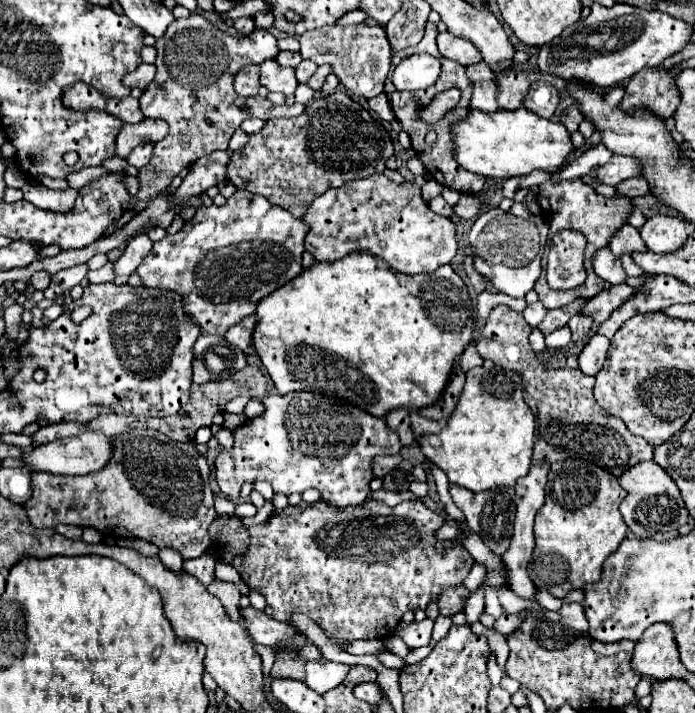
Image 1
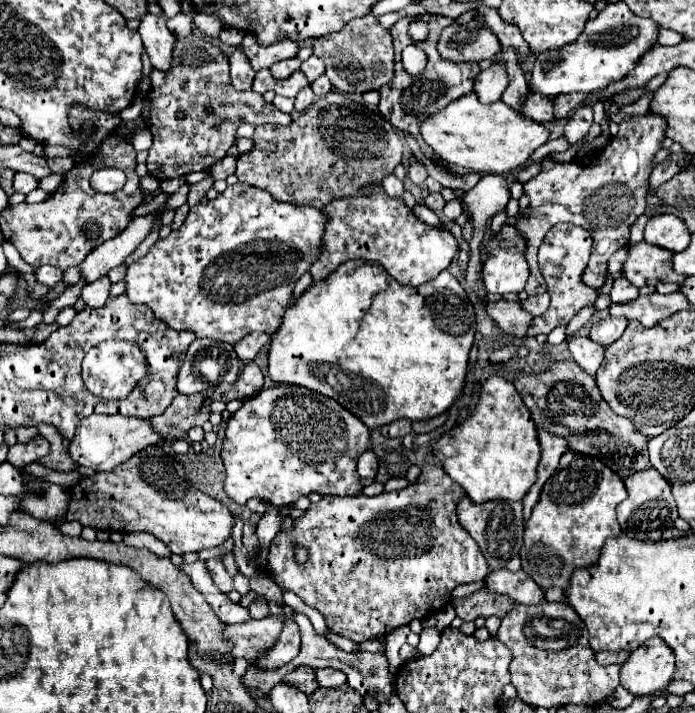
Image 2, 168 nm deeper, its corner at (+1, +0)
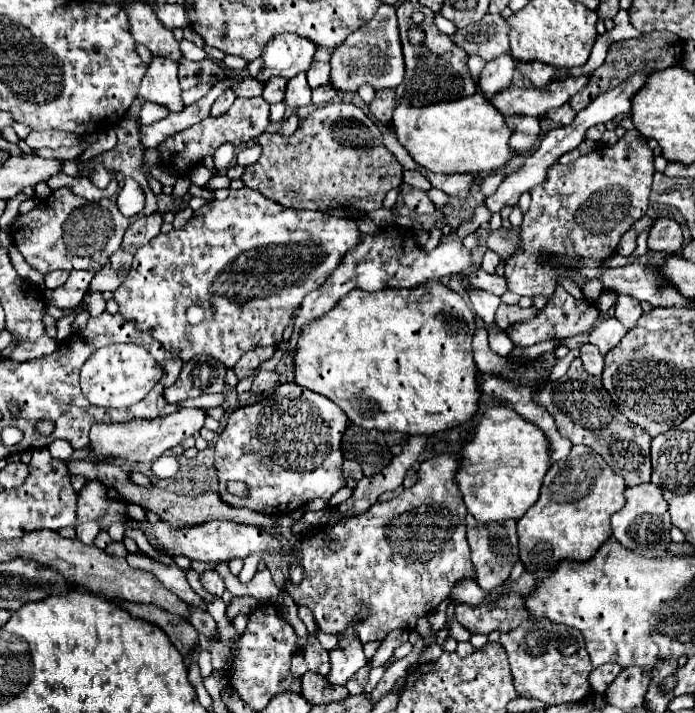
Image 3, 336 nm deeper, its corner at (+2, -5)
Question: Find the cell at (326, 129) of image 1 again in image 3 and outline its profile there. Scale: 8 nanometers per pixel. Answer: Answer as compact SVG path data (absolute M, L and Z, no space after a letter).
M326 103L324 107L314 109L294 135L284 137L280 133L262 133L256 143L262 147L260 159L244 169L242 181L246 187L260 191L264 197L292 209L348 209L350 213L362 211L372 213L382 207L386 193L392 187L398 187L402 181L402 165L396 157L386 149L382 141L382 129L376 121L372 121L360 107L354 103Z

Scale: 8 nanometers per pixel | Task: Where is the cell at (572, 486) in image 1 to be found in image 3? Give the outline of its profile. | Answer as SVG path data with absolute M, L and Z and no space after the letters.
M574 445L566 459L548 469L540 499L518 521L520 561L526 571L542 581L550 577L564 559L588 561L594 557L600 545L612 537L610 517L624 505L624 489L624 479L616 475L594 449Z

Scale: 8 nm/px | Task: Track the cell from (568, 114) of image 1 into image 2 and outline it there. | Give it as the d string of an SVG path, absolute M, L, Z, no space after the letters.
M591 106L577 108L569 116L567 126L565 126L565 138L567 138L567 142L573 146L581 138L585 138L587 132L589 132L589 128L591 128L591 124L593 124L593 110L591 110Z

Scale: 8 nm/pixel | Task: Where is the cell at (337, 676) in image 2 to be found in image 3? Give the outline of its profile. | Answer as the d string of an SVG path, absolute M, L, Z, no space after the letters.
M348 629L340 637L340 647L330 651L330 663L332 669L328 673L328 683L330 685L346 685L346 681L368 661L362 651L362 643L354 637L352 629Z

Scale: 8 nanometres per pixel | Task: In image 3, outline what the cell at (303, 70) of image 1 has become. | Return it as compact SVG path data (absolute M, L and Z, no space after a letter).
M314 61L310 65L310 69L306 71L306 77L308 77L310 87L320 87L330 81L330 65L322 63L322 61Z

